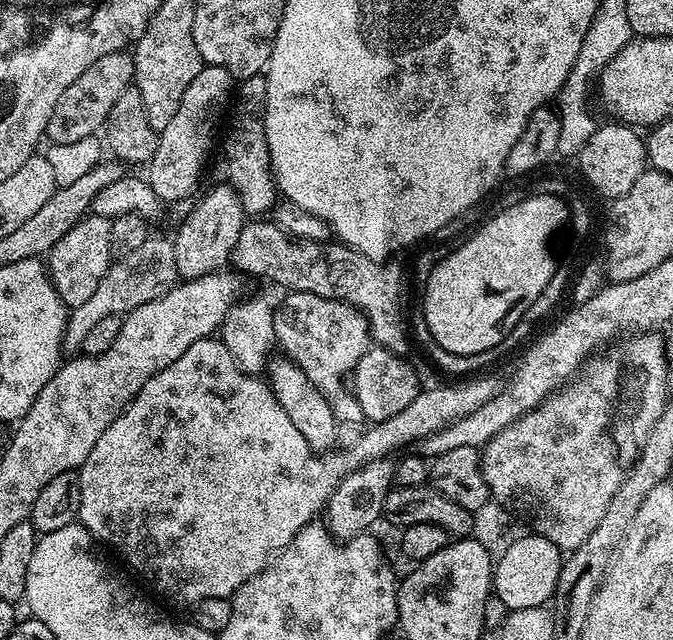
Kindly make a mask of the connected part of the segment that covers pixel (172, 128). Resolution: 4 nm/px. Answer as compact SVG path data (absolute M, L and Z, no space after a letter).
M203 65L182 94L181 105L173 121L159 133L154 158L146 166L146 179L163 203L184 200L193 192L212 144L218 106L225 102L230 83L232 77L224 67Z

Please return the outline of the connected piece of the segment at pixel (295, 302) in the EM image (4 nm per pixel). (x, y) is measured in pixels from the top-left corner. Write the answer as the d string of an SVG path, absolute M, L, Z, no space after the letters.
M289 291L285 296L288 297L274 308L274 334L280 332L276 337L277 345L288 351L285 352L287 359L295 360L306 378L310 378L310 382L314 382L320 392L340 392L344 375L346 380L350 370L355 369L360 357L364 356L370 347L370 332L366 327L363 312L342 300L322 298L309 292Z

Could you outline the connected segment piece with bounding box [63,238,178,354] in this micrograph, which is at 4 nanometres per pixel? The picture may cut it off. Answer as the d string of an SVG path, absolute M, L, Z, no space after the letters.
M149 238L134 250L134 254L119 257L109 267L108 273L98 282L98 290L82 306L71 309L68 313L68 324L64 327L63 351L68 354L76 354L83 349L88 335L104 322L108 316L119 317L127 314L146 302L154 302L160 296L164 296L171 288L178 283L176 274L176 263L174 262L173 241L156 240Z

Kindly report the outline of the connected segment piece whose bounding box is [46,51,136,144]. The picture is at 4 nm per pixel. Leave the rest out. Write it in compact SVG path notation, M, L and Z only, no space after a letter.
M127 51L102 54L102 58L98 58L98 62L94 62L94 66L86 66L86 70L82 70L82 74L78 74L78 78L74 78L74 82L70 82L70 86L66 86L66 90L62 90L62 98L58 98L58 102L54 106L54 114L48 123L47 139L50 138L49 141L52 144L69 144L78 142L87 136L96 136L99 128L101 131L107 125L110 110L114 110L114 102L118 102L122 90L133 87L135 75L136 62Z

